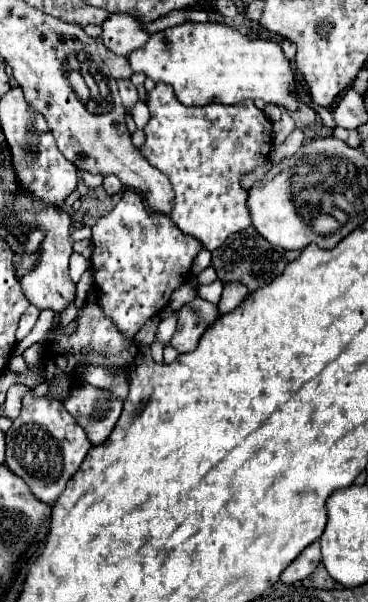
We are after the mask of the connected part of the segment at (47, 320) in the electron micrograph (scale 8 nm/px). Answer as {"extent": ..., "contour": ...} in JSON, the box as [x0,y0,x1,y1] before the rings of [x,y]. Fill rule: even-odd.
{"extent":[25,311,55,347],"contour":[[[41,311],[39,319],[37,319],[37,323],[35,323],[35,327],[33,327],[33,331],[25,337],[27,347],[29,347],[29,345],[33,345],[33,343],[37,343],[37,341],[41,341],[41,339],[51,331],[53,321],[55,321],[53,311]]]}

